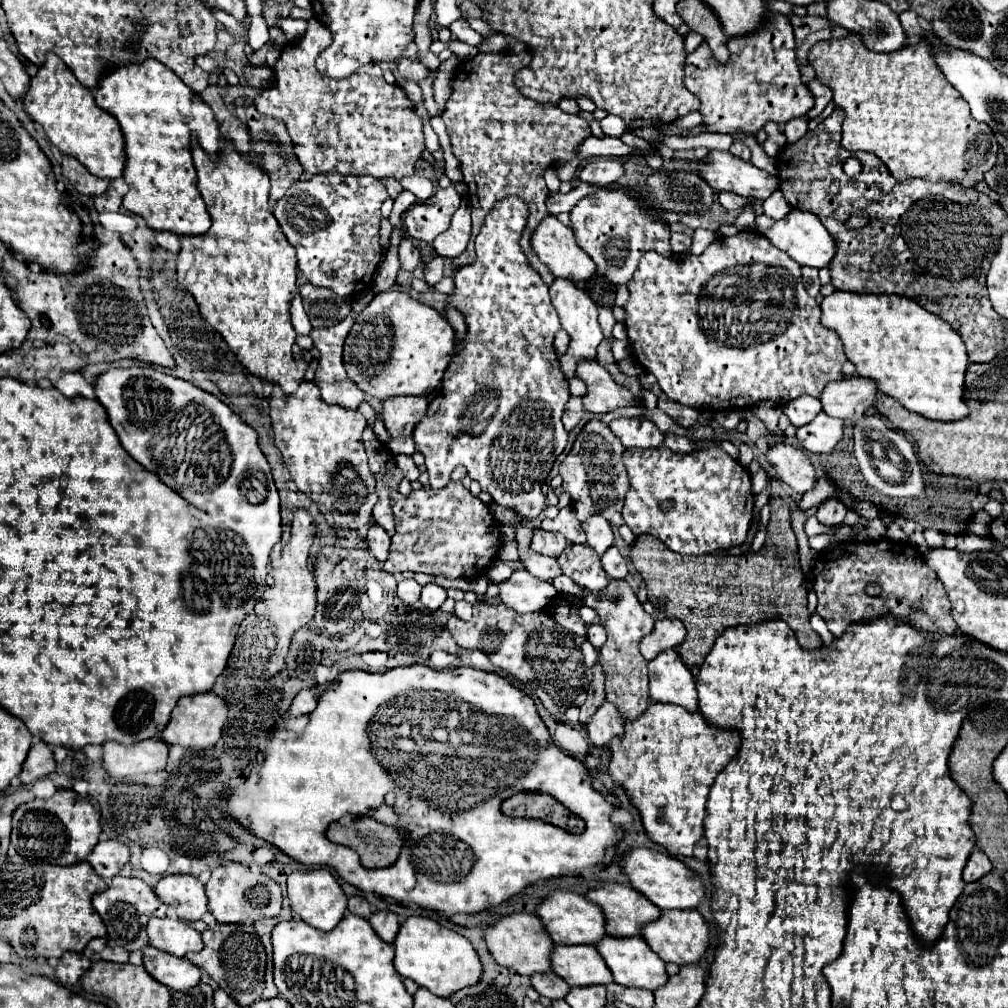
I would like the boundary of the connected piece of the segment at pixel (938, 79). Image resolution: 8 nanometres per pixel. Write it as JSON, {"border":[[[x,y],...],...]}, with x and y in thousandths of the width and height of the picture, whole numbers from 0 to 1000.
{"border":[[[844,33],[836,39],[813,41],[803,53],[803,63],[809,66],[811,78],[826,88],[828,104],[838,108],[834,144],[840,150],[868,152],[890,180],[914,176],[920,180],[947,180],[955,186],[965,186],[987,166],[991,144],[983,126],[963,116],[959,100],[936,76],[928,57],[924,57],[924,45],[920,41],[912,39],[910,43],[902,43],[894,47],[892,53],[870,53],[858,47],[852,33]]]}

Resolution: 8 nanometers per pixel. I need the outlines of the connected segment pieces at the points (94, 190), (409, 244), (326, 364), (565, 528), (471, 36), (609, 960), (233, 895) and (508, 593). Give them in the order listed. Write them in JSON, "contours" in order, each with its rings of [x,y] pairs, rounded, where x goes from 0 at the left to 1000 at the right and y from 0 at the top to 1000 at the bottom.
{"contours":[[[[63,154],[63,174],[64,178],[68,178],[74,188],[82,193],[98,193],[98,191],[104,191],[110,184],[110,180],[106,178],[98,178],[94,174],[90,174],[78,160],[74,160],[74,156],[68,156],[68,154]]],[[[402,235],[402,237],[398,239],[396,259],[398,259],[398,267],[402,267],[402,269],[410,269],[410,267],[418,261],[416,249],[414,249],[414,245],[410,243],[410,239],[408,239],[406,235]]],[[[346,313],[336,322],[330,322],[330,324],[311,324],[309,330],[307,330],[307,334],[311,336],[311,342],[316,348],[316,366],[313,368],[313,382],[316,382],[320,398],[338,402],[342,406],[354,406],[356,400],[362,396],[362,390],[344,374],[342,360],[340,360],[340,342],[342,342],[342,336],[344,336],[350,320],[352,320],[352,316]]],[[[566,503],[557,505],[551,515],[540,515],[536,522],[539,525],[545,525],[545,527],[559,529],[564,539],[580,539],[580,529],[578,529],[576,519],[570,513],[570,507]]],[[[455,19],[455,21],[447,23],[447,25],[445,25],[445,29],[447,29],[447,33],[449,33],[455,41],[459,41],[459,43],[463,43],[463,45],[475,47],[475,45],[477,45],[477,41],[479,41],[479,37],[477,37],[473,31],[469,31],[469,29],[467,29],[467,25],[465,25],[465,21],[463,21],[463,19]]],[[[602,928],[592,938],[592,943],[598,947],[602,959],[606,961],[606,965],[610,969],[610,973],[620,977],[620,979],[632,979],[632,981],[650,983],[650,981],[662,977],[662,973],[664,973],[664,965],[660,961],[660,953],[654,947],[650,947],[650,943],[642,938],[642,934],[638,930],[608,932],[608,930]]],[[[225,856],[215,860],[203,878],[203,886],[207,892],[207,904],[213,908],[215,916],[243,916],[269,912],[277,908],[281,898],[279,880],[267,868],[251,866],[239,856]]],[[[513,564],[503,576],[493,580],[497,598],[517,610],[537,606],[553,590],[553,584],[545,576],[527,572],[521,564]]]]}

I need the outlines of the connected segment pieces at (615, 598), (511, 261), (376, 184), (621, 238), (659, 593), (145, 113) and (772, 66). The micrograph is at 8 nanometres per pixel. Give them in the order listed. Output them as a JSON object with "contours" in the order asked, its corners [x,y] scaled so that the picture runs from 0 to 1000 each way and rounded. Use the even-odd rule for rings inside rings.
{"contours":[[[[606,574],[596,586],[586,586],[580,592],[580,600],[588,602],[602,626],[602,636],[596,642],[596,660],[600,668],[602,695],[610,697],[618,713],[632,713],[644,699],[644,674],[642,656],[634,648],[634,636],[648,624],[648,614],[640,608],[630,586],[618,574]]],[[[503,195],[499,197],[499,201],[491,203],[491,207],[487,207],[487,211],[483,213],[483,217],[479,219],[479,225],[475,229],[475,233],[471,235],[471,249],[473,249],[473,257],[471,261],[467,263],[459,263],[451,269],[451,295],[439,295],[438,291],[418,291],[416,293],[416,299],[432,305],[434,309],[439,311],[439,303],[441,301],[447,301],[451,303],[457,311],[461,311],[461,320],[463,320],[463,336],[461,336],[461,344],[457,348],[455,354],[449,356],[449,360],[445,362],[441,374],[439,374],[439,386],[436,388],[436,392],[426,400],[426,408],[424,408],[424,414],[412,424],[412,441],[414,441],[414,447],[418,447],[422,451],[422,461],[424,461],[424,469],[426,469],[426,479],[428,483],[439,483],[445,479],[445,471],[447,467],[453,463],[453,461],[459,461],[465,469],[467,475],[473,475],[477,485],[483,487],[491,499],[503,503],[503,505],[509,505],[513,509],[517,509],[519,513],[533,513],[539,503],[541,503],[541,493],[539,493],[539,479],[543,477],[543,471],[551,459],[551,455],[557,451],[557,447],[561,445],[563,441],[563,428],[559,426],[559,420],[557,420],[557,412],[559,412],[559,404],[561,400],[564,398],[564,380],[559,372],[559,368],[555,366],[555,358],[553,358],[553,350],[551,350],[551,344],[549,344],[549,336],[551,336],[551,330],[557,326],[557,320],[555,320],[555,314],[553,314],[553,309],[551,305],[547,303],[547,297],[545,297],[545,285],[537,279],[535,271],[529,269],[523,261],[523,255],[519,253],[517,245],[515,245],[515,237],[517,237],[517,229],[523,221],[523,203],[515,197],[515,195]]],[[[307,174],[285,188],[271,213],[285,239],[295,247],[297,267],[307,281],[326,285],[338,295],[348,295],[368,283],[368,275],[380,257],[376,219],[382,197],[382,184],[366,174]]],[[[601,186],[578,195],[566,209],[566,227],[574,245],[588,255],[592,271],[602,275],[608,283],[626,279],[638,251],[652,249],[658,255],[666,255],[668,251],[664,245],[664,223],[642,213],[635,194],[618,186]]],[[[775,495],[765,497],[761,535],[753,547],[743,547],[735,553],[717,547],[707,551],[674,551],[646,531],[632,531],[624,553],[642,580],[648,602],[658,610],[676,612],[682,632],[672,642],[672,648],[686,664],[697,658],[709,634],[715,630],[715,624],[745,620],[757,614],[781,616],[795,636],[799,636],[799,640],[795,638],[797,644],[813,644],[816,640],[813,630],[803,622],[801,584],[797,582],[791,535],[785,525],[783,501]]],[[[148,57],[142,63],[106,68],[106,72],[100,74],[98,84],[94,88],[94,102],[118,120],[124,136],[126,160],[122,178],[128,184],[128,189],[122,195],[124,207],[140,213],[146,219],[146,223],[154,229],[172,229],[176,233],[203,231],[209,225],[209,215],[195,188],[195,168],[189,158],[189,132],[191,130],[195,132],[199,146],[207,154],[215,154],[219,146],[219,132],[209,106],[193,90],[189,90],[174,72],[170,72],[166,64],[158,63],[154,57]]],[[[761,13],[757,17],[755,25],[741,33],[725,37],[721,47],[725,49],[725,57],[719,64],[713,64],[705,57],[705,49],[701,41],[697,41],[688,53],[680,59],[680,84],[686,92],[689,92],[695,98],[693,112],[697,114],[697,122],[703,126],[705,132],[729,132],[737,130],[743,134],[749,134],[761,120],[781,122],[785,118],[791,118],[795,114],[801,114],[803,108],[809,104],[807,92],[801,88],[801,84],[795,80],[791,57],[789,57],[789,35],[787,27],[783,23],[781,15],[775,13]]]]}

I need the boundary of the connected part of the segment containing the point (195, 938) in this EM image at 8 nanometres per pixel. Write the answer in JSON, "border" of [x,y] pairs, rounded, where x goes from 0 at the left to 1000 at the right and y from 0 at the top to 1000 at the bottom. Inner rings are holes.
{"border":[[[174,910],[150,912],[146,916],[146,928],[150,939],[174,949],[184,949],[186,945],[201,941],[199,928],[189,918]]]}

